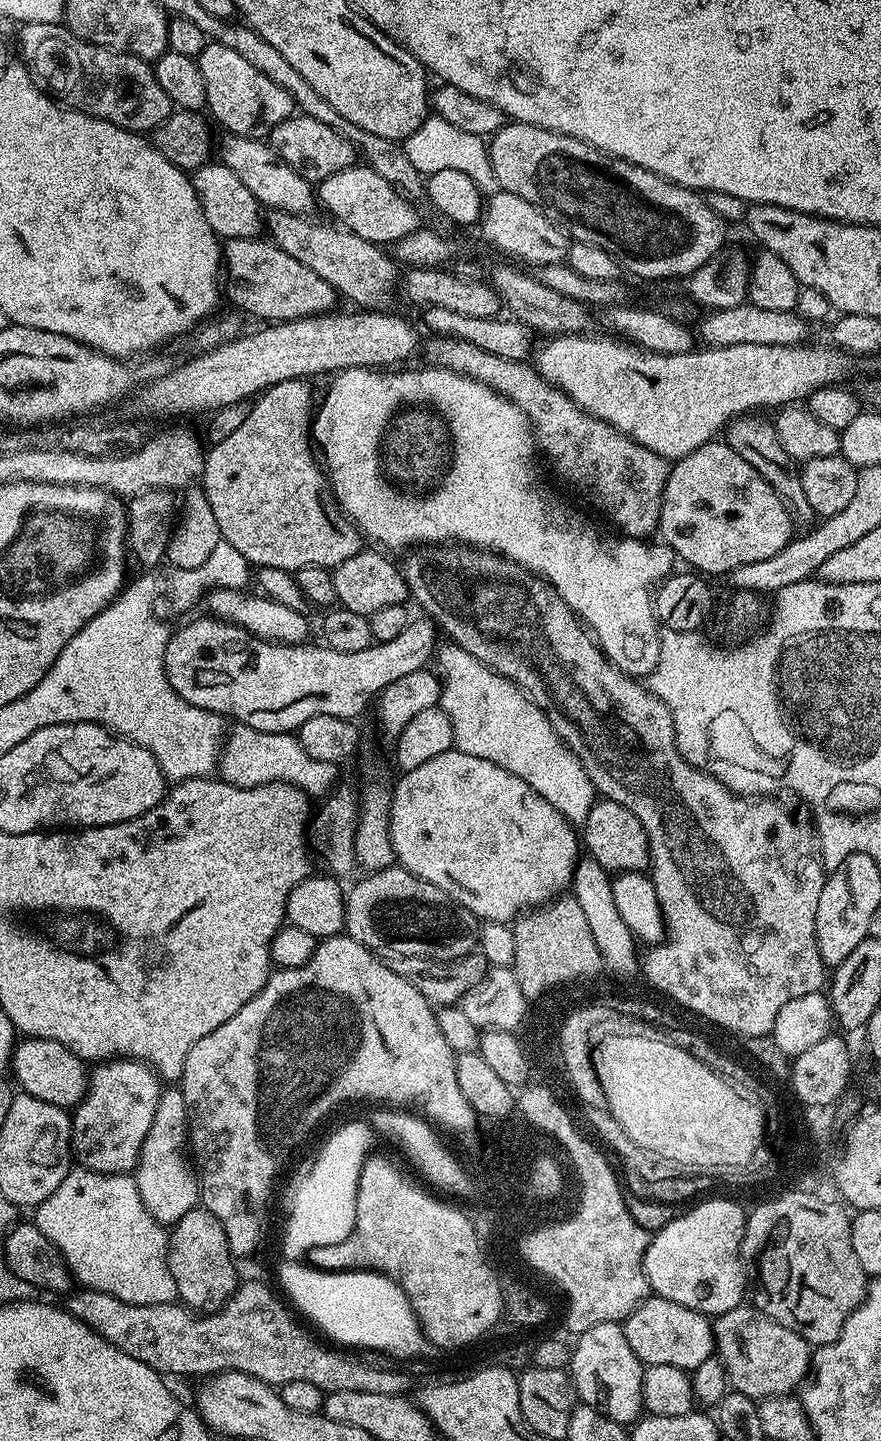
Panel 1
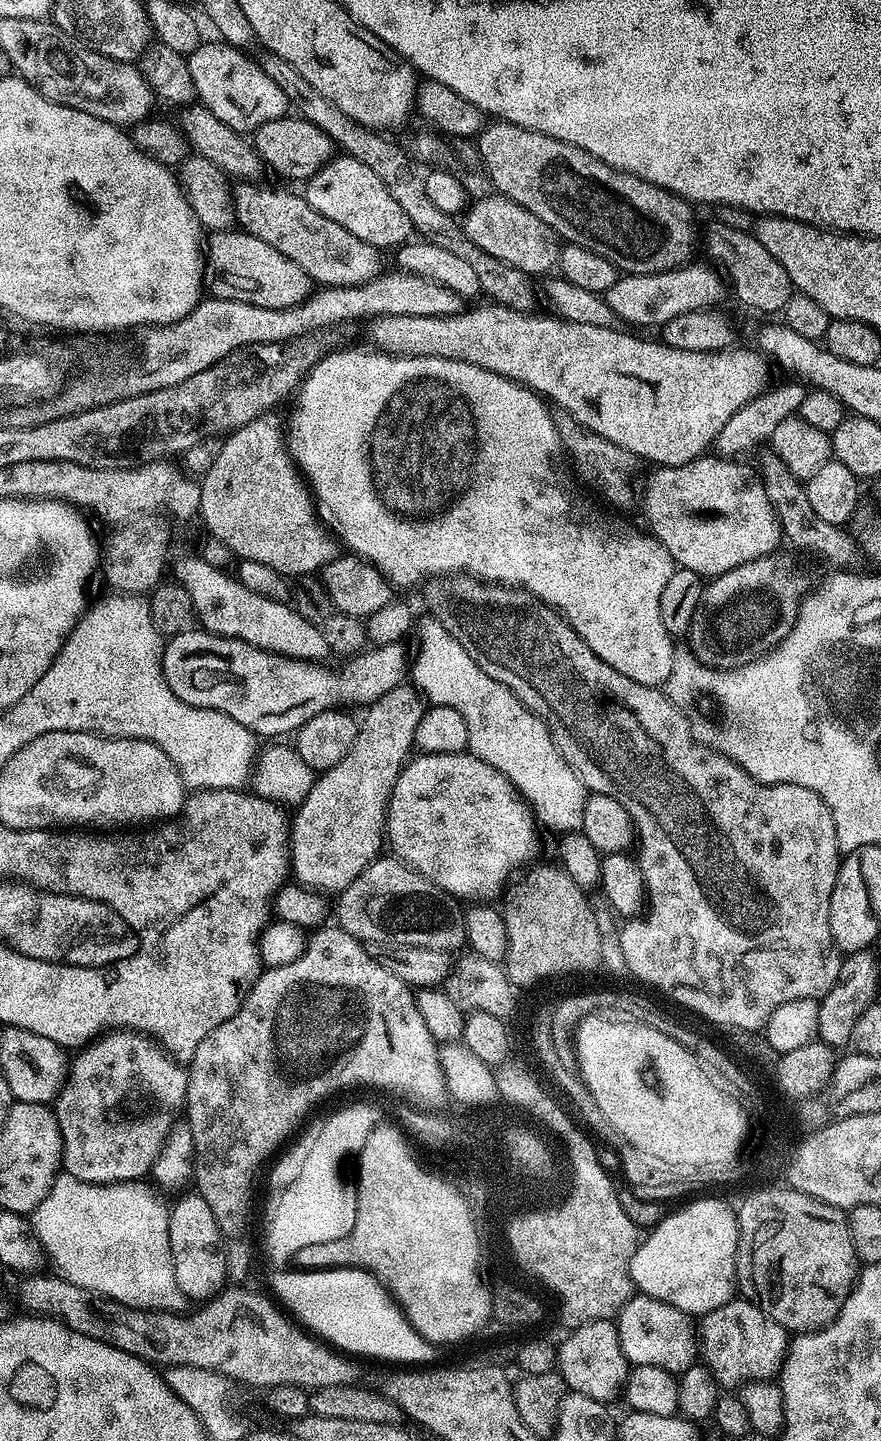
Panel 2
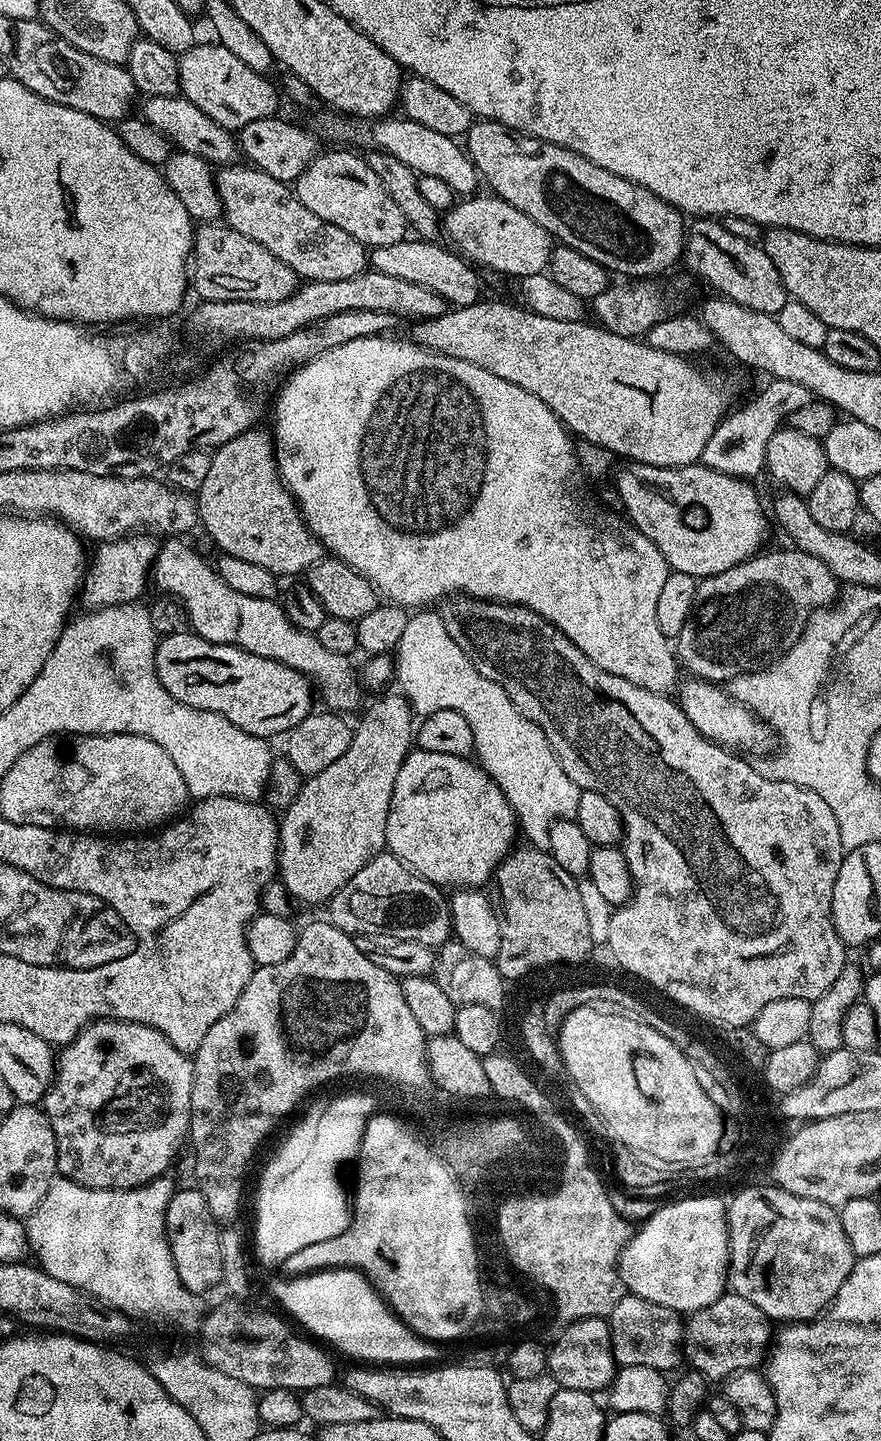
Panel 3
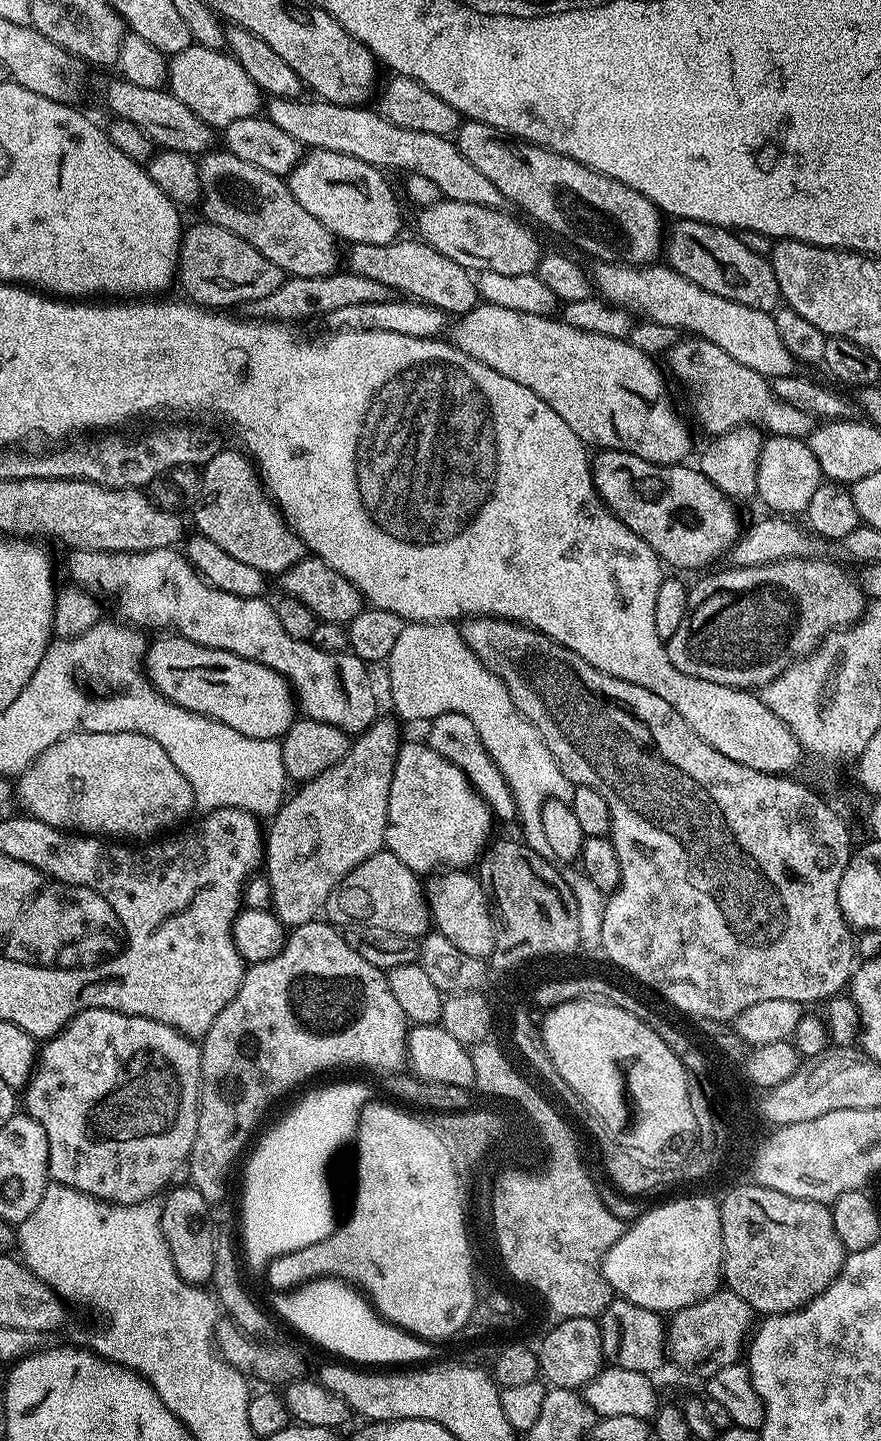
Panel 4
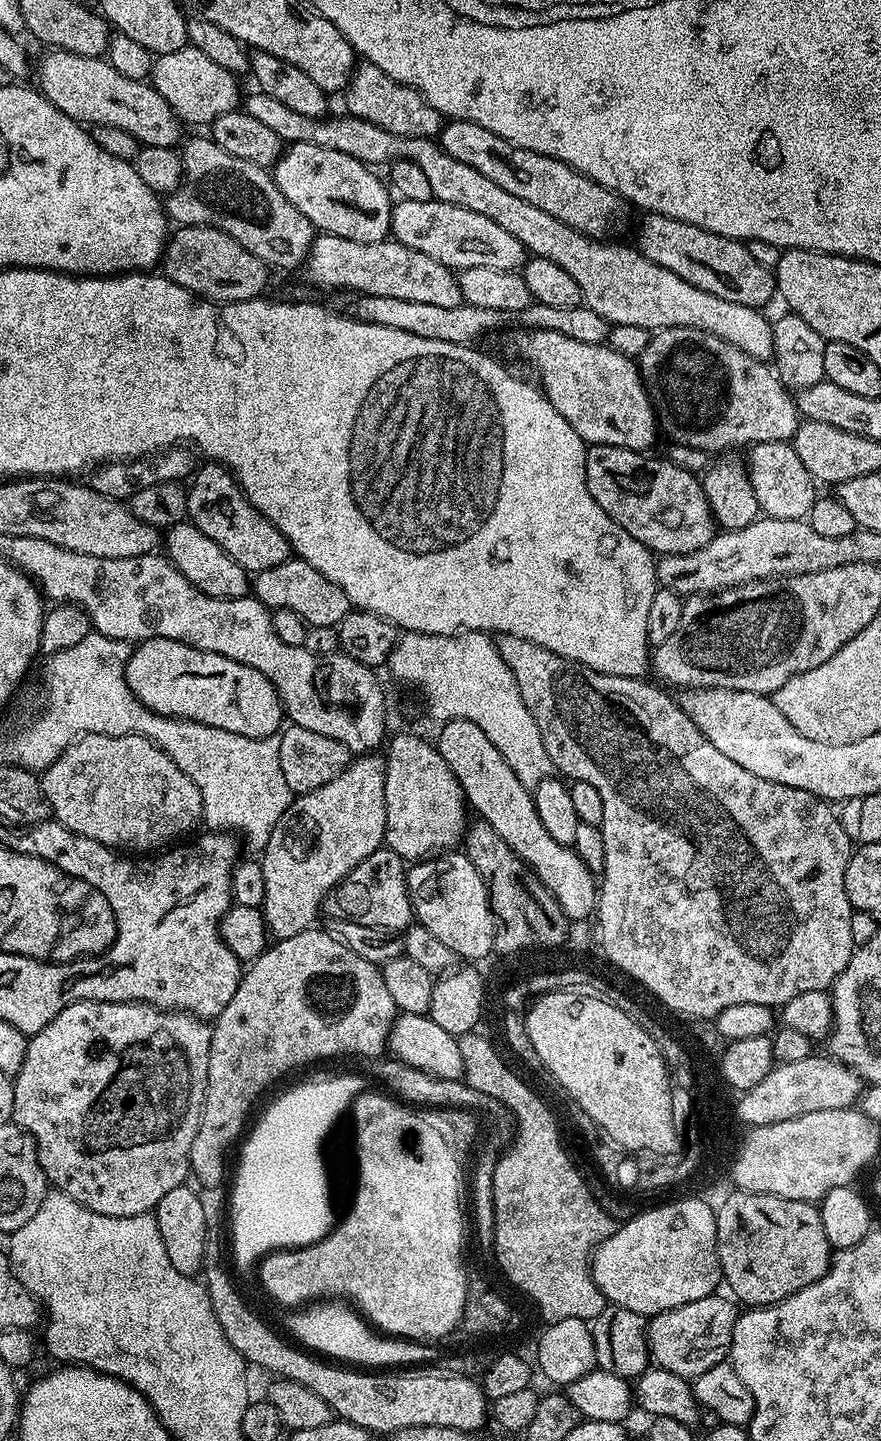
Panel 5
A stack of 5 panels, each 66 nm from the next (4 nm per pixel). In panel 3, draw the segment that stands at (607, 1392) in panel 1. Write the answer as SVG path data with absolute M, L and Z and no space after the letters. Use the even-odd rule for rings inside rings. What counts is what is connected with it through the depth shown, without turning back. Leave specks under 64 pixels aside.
M599 1316L574 1321L550 1344L547 1354L548 1372L561 1388L600 1394L611 1385L618 1371L618 1365L612 1353L608 1321Z

